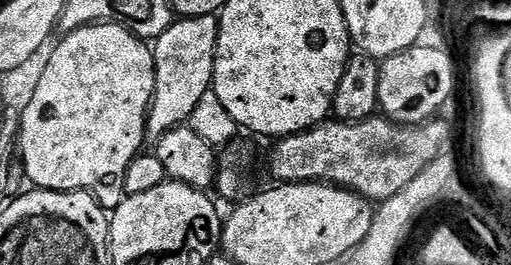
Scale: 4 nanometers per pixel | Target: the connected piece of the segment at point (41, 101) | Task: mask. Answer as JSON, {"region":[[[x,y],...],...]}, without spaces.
{"region":[[[89,24],[87,28],[81,28],[76,32],[70,32],[61,37],[63,40],[54,48],[38,85],[34,88],[34,97],[25,101],[23,107],[22,132],[18,135],[18,147],[25,171],[25,179],[35,189],[48,192],[88,192],[103,208],[113,210],[121,206],[127,197],[126,175],[129,167],[143,151],[142,143],[147,143],[148,135],[146,124],[154,103],[154,87],[156,86],[156,70],[154,69],[154,53],[147,41],[141,40],[135,32],[131,32],[125,24]]]}

